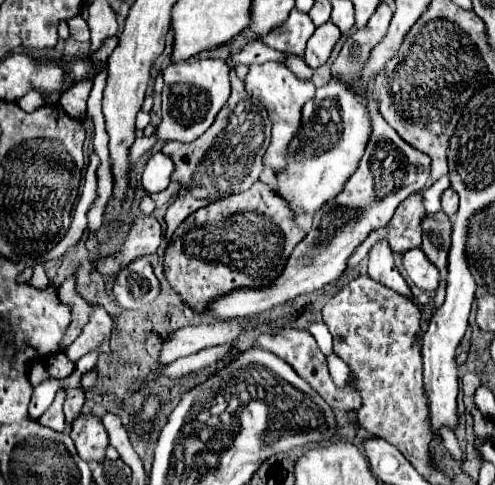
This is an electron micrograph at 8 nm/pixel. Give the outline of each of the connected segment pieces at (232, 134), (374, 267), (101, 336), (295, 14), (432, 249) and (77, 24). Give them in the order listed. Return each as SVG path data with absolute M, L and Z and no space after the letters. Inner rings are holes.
M231 71L231 97L225 107L219 111L213 127L205 131L191 143L167 141L161 149L175 163L175 171L171 175L173 181L181 183L181 191L173 205L169 205L165 213L167 221L167 239L177 229L181 221L185 221L197 209L215 203L233 193L247 191L253 183L259 181L263 171L263 155L271 141L271 123L267 111L261 103L253 103L253 97L245 91L243 81Z
M377 243L371 251L369 251L369 269L367 275L371 279L375 279L377 283L405 295L405 297L413 297L411 289L407 287L405 279L401 277L401 273L397 271L395 263L393 263L393 251L387 243Z
M93 309L89 323L85 325L83 333L79 335L79 339L75 339L75 343L71 347L65 349L65 355L71 361L77 361L79 357L97 351L101 353L109 353L109 339L111 339L111 327L113 321L111 317L103 311L103 309Z
M293 9L289 19L279 29L271 31L265 37L265 43L271 49L277 49L277 51L303 55L305 43L313 35L313 31L315 31L315 25L313 25L311 17L307 13L301 13L301 11Z
M427 217L423 221L423 253L429 257L429 261L439 269L441 273L441 285L435 291L433 300L435 309L440 307L445 299L445 277L447 277L447 253L451 247L451 225L441 223L439 219Z
M75 15L73 19L67 21L69 23L69 33L75 41L89 41L89 25L81 15Z

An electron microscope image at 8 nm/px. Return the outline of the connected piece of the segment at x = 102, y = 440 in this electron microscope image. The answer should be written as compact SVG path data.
M77 415L71 423L71 439L75 441L77 453L83 461L101 461L105 457L109 439L99 417Z

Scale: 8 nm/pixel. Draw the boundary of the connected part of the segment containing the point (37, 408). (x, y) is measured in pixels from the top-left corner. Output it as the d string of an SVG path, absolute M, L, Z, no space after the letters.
M51 379L51 381L45 381L43 385L37 385L33 399L28 406L29 415L39 419L39 415L43 415L49 409L49 405L55 399L55 393L57 393L59 387L61 387L61 383L57 379Z

